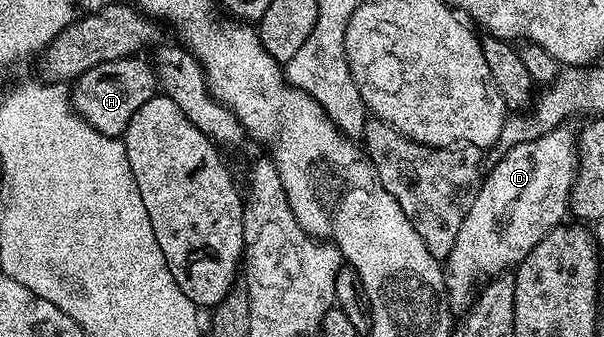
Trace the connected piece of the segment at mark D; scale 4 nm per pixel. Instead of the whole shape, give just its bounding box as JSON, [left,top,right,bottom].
[444,124,578,307]

